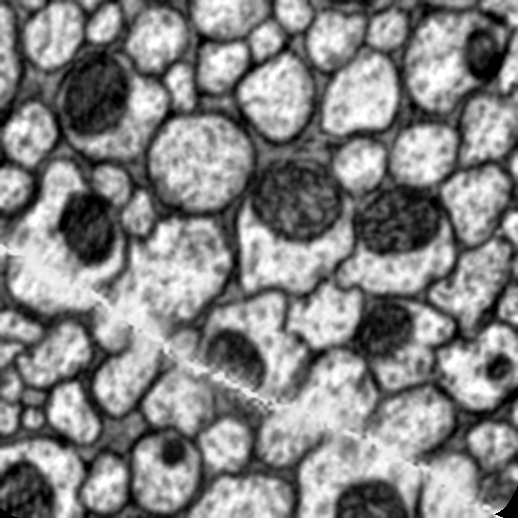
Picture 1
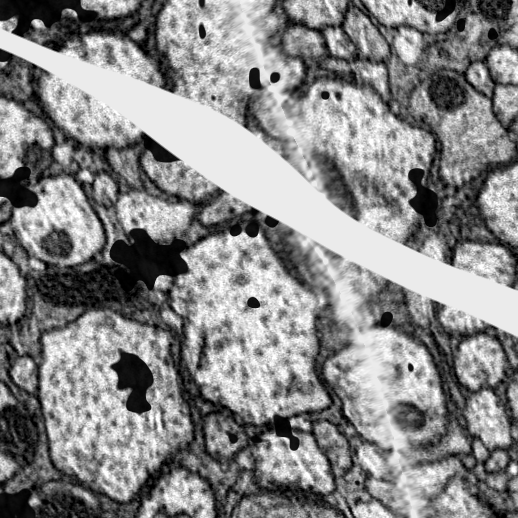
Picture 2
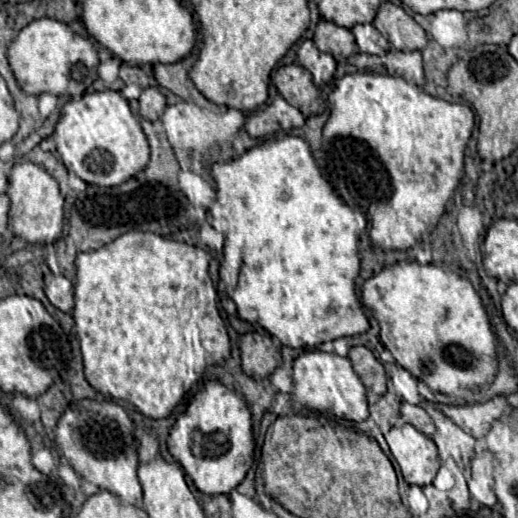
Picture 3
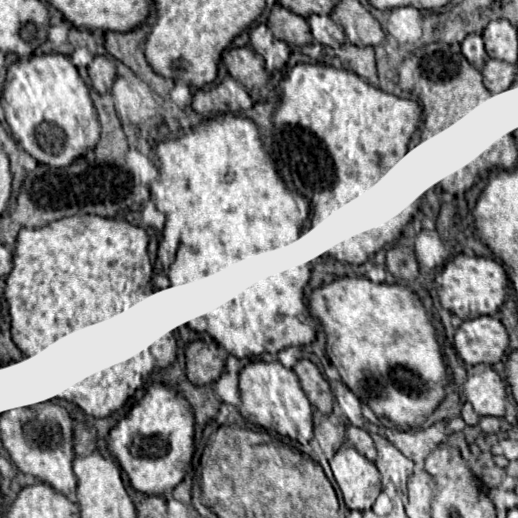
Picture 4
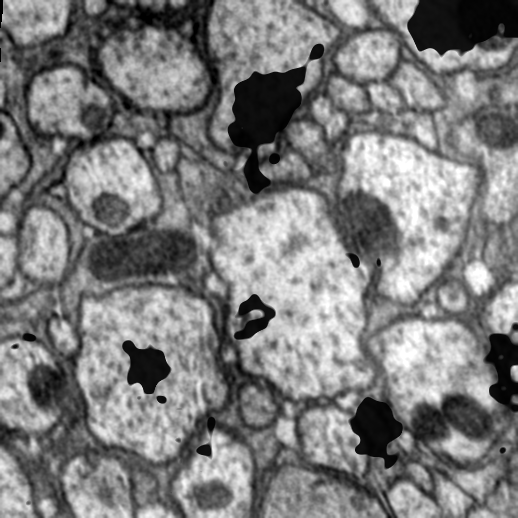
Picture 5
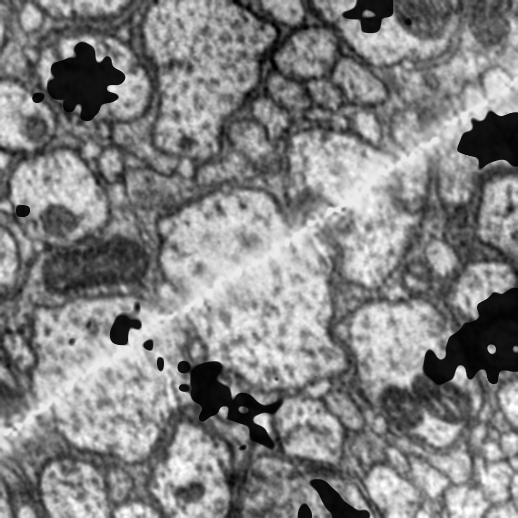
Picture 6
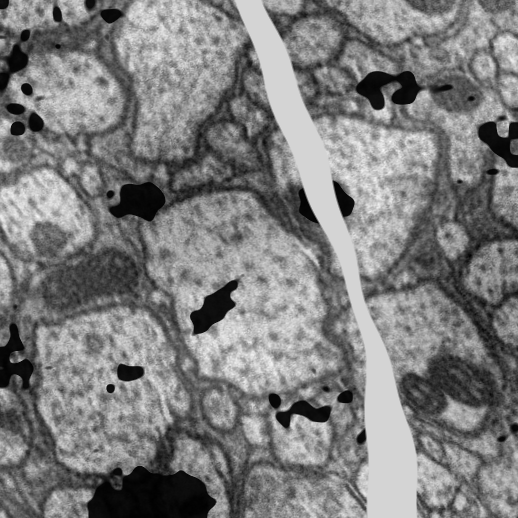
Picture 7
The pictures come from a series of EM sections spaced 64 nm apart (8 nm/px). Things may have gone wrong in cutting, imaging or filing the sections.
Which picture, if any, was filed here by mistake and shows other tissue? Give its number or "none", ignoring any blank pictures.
1

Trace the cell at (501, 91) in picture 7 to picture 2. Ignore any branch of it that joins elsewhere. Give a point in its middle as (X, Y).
(510, 101)

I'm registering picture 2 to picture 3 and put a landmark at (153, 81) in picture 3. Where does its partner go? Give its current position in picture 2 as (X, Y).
(107, 166)

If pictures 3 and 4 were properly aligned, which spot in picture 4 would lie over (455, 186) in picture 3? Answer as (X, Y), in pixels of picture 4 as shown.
(414, 213)

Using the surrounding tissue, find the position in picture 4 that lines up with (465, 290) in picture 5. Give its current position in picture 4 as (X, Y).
(416, 258)

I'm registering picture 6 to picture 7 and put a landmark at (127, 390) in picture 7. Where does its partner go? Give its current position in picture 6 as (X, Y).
(132, 368)

